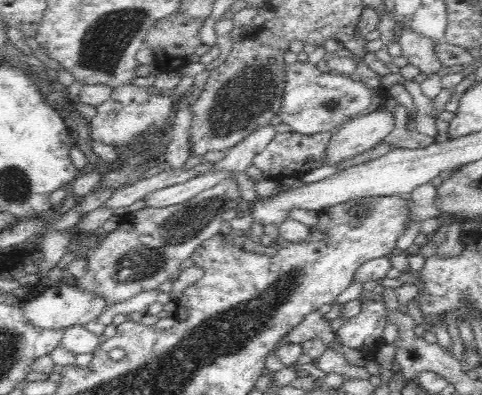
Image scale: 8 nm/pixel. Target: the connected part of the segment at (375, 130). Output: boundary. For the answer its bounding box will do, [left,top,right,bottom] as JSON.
[326,109,395,166]

